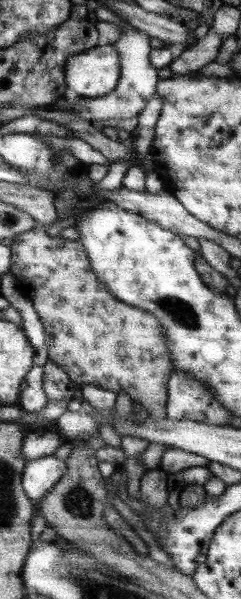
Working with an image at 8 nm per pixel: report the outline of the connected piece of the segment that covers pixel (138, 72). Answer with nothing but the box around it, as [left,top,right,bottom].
[45,19,158,123]

